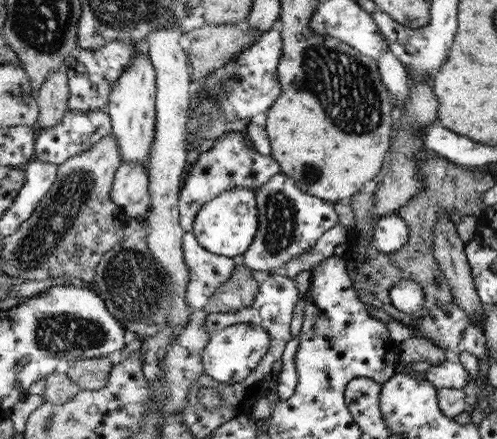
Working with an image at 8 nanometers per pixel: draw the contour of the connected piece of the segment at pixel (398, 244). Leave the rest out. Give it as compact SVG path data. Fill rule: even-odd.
M388 214L380 217L374 224L371 243L382 254L392 254L401 251L409 241L408 224L398 214Z

